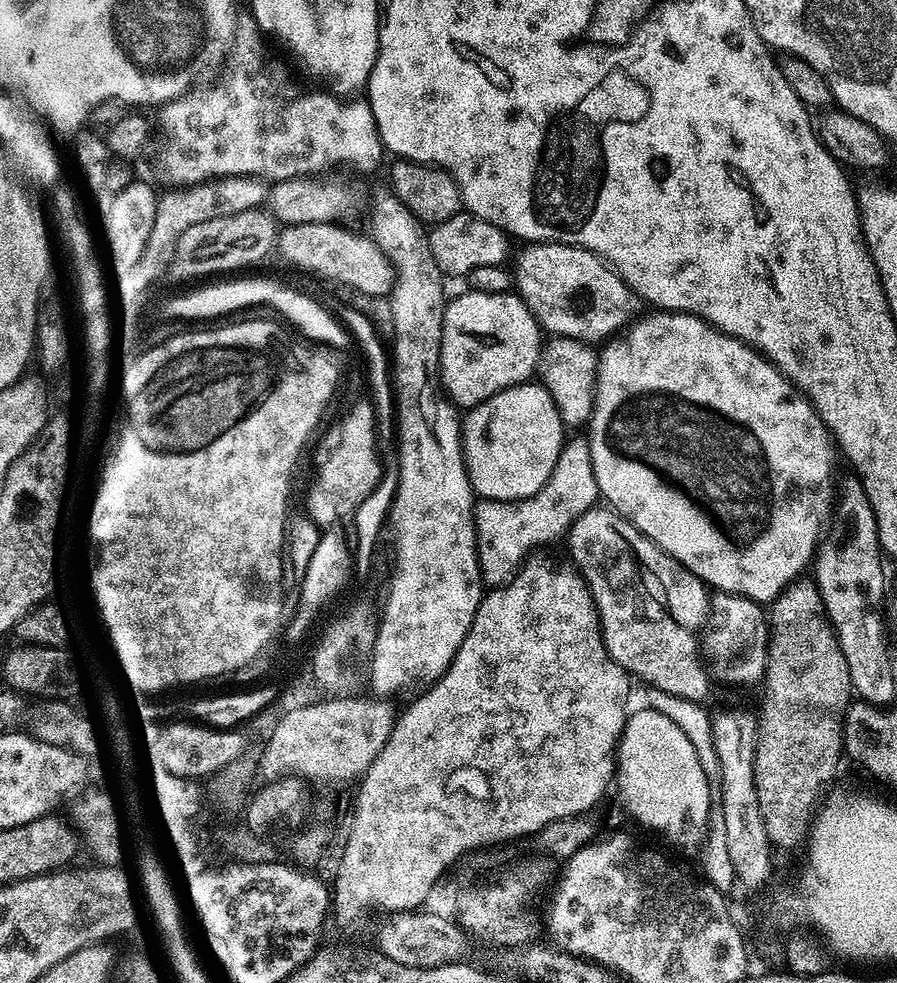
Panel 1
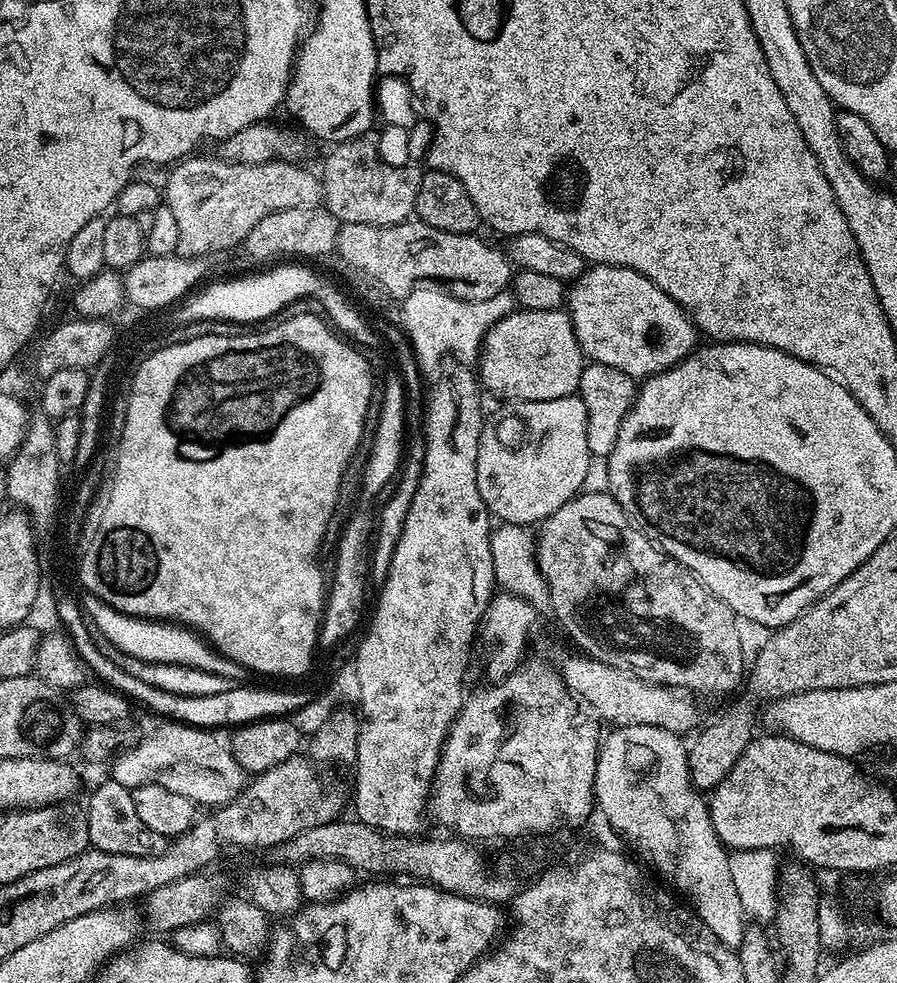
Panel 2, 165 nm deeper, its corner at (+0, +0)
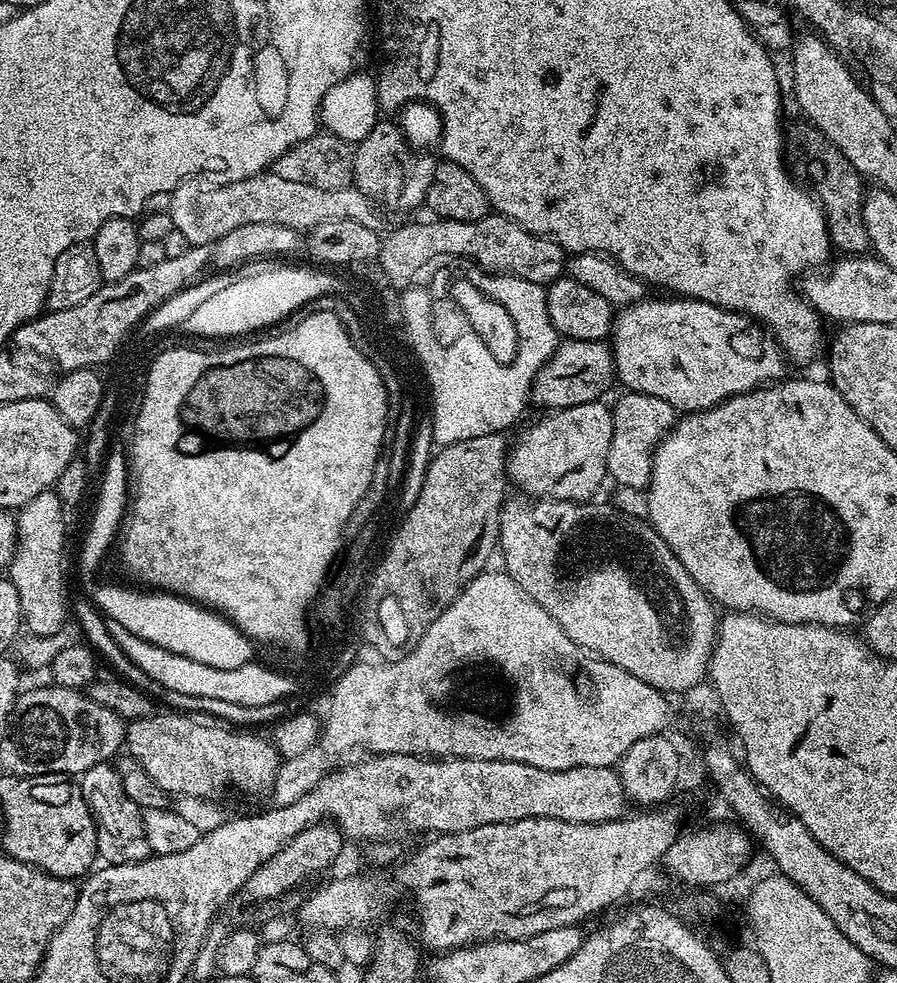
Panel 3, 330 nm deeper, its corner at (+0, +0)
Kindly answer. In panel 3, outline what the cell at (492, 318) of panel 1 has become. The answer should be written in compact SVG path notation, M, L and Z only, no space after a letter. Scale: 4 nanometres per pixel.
M565 339L557 347L536 376L530 393L546 410L561 410L583 403L594 403L604 395L603 392L614 382L614 361L612 350L607 343L599 340L584 341Z

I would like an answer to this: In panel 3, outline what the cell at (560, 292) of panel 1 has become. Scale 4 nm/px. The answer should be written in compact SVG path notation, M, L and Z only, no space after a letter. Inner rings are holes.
M644 298L639 303L631 303L619 309L615 317L614 331L610 336L610 347L612 350L612 359L614 361L615 375L624 382L624 388L634 392L645 392L654 398L662 398L670 402L677 410L683 410L691 414L699 412L705 408L713 408L723 400L728 400L731 396L737 396L743 392L752 392L765 384L771 384L777 380L785 379L784 364L786 357L780 351L780 345L770 335L769 329L758 320L753 320L751 316L744 316L741 312L732 312L729 308L720 308L717 304L709 304L706 300L694 300L691 298L668 298L672 300L650 300ZM676 300L676 301L674 301ZM708 310L709 316L705 318L702 313ZM685 408L685 409L684 409Z

